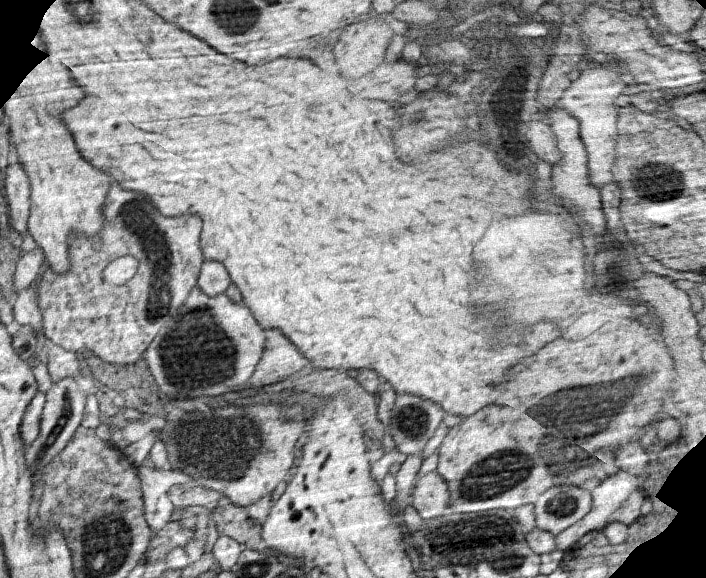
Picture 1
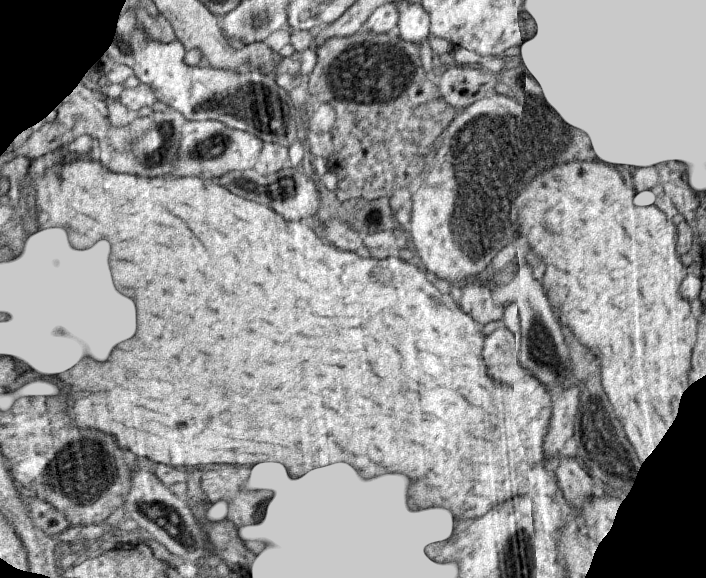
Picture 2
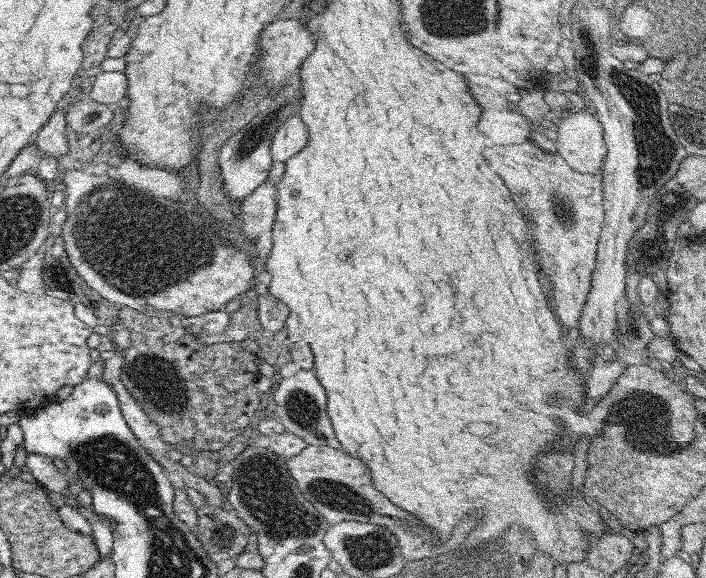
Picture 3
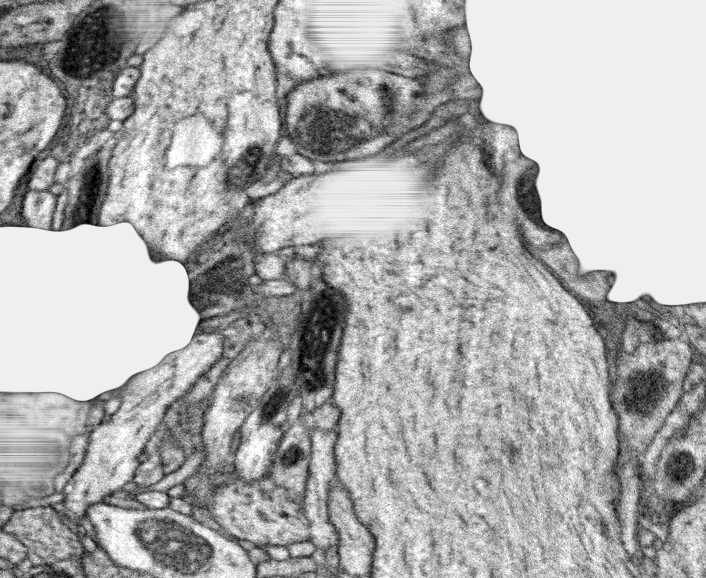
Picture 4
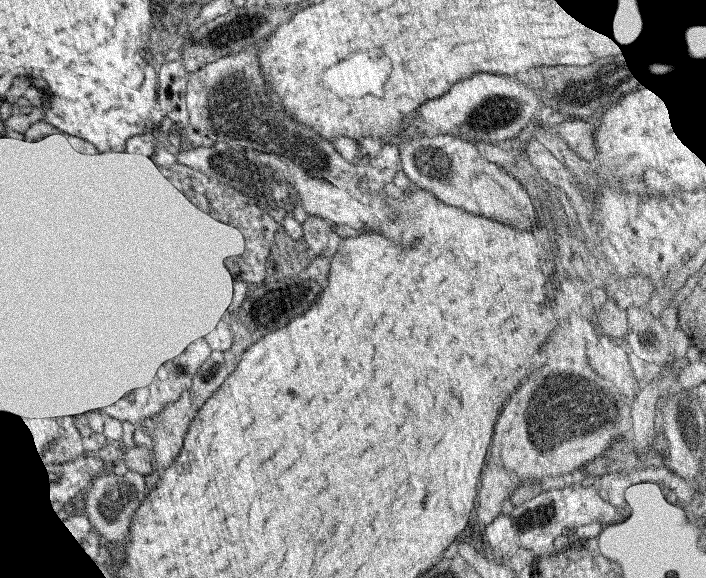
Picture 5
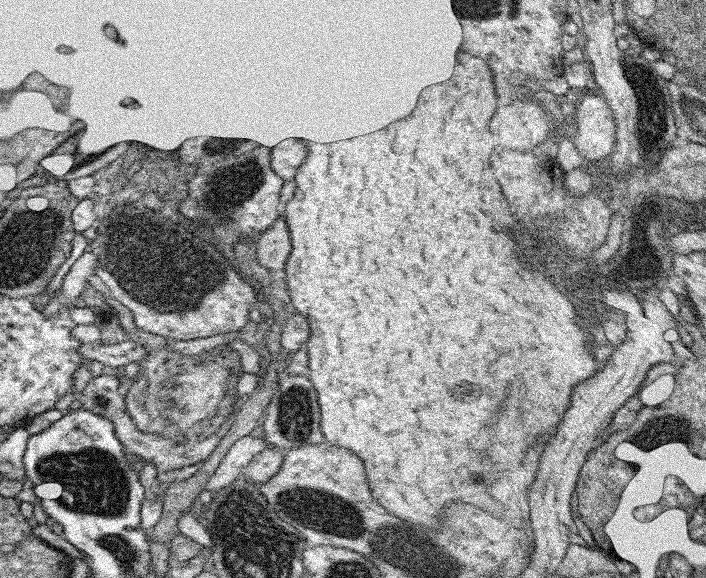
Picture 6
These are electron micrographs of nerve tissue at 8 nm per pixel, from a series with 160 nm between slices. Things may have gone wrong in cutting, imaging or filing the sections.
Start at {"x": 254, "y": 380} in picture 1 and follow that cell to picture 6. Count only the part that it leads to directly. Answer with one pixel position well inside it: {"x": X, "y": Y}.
{"x": 272, "y": 247}

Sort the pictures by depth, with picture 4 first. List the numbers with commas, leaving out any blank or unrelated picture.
4, 5, 2, 3, 6, 1

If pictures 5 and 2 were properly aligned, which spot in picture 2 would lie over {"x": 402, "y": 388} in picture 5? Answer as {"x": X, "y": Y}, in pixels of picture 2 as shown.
{"x": 272, "y": 367}

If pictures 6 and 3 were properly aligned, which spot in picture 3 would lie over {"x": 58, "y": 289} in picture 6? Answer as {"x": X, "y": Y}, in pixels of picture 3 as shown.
{"x": 28, "y": 273}

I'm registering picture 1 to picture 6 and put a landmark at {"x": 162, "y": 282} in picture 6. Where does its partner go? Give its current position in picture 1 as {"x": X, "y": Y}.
{"x": 222, "y": 443}

